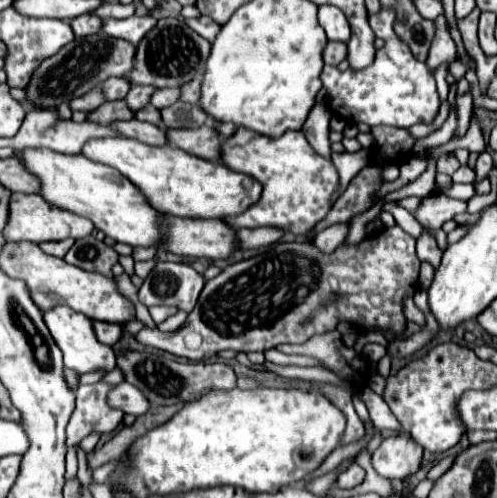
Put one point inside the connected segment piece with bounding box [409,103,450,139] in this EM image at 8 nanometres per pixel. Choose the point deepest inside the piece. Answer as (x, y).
(420, 130)

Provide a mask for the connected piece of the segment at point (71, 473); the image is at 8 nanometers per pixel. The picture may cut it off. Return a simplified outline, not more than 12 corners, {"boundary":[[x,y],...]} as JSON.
{"boundary":[[77,447],[67,449],[67,479],[77,475]]}

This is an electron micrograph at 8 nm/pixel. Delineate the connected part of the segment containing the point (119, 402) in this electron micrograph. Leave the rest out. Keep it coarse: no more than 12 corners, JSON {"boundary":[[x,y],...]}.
{"boundary":[[131,383],[107,393],[107,403],[127,415],[143,415],[149,401]]}

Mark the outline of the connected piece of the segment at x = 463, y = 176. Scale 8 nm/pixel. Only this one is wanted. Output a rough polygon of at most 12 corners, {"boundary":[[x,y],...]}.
{"boundary":[[459,167],[453,177],[457,183],[473,183],[475,171]]}

